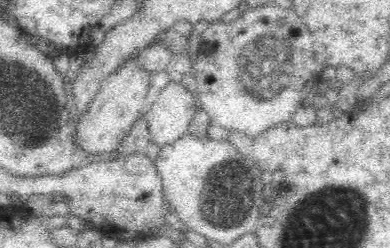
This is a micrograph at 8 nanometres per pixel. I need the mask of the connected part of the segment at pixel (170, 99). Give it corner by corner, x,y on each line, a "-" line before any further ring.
182,81
167,83
155,104
147,108
147,122
153,142
165,146
188,134
189,124
198,111
197,96

